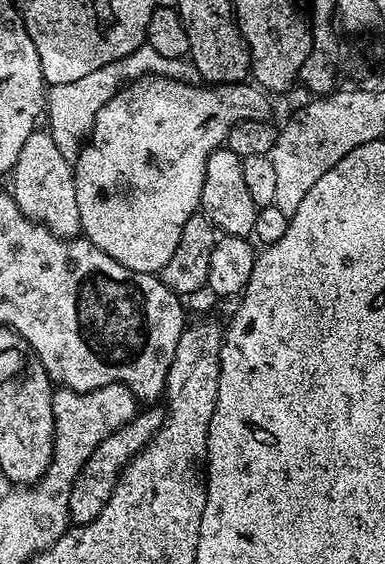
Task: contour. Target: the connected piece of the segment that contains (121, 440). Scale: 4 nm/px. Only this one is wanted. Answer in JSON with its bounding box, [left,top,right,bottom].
[68,406,166,525]

